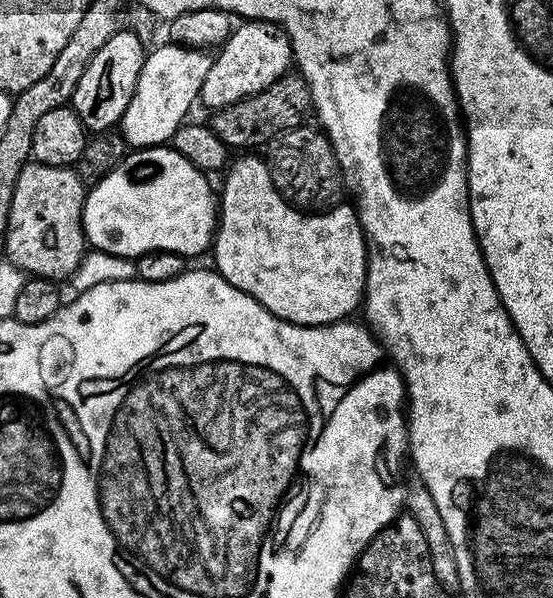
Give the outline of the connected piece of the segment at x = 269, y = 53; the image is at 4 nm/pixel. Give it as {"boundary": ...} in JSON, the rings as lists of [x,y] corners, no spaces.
{"boundary":[[[246,20],[243,23],[243,26],[242,23],[235,25],[230,31],[230,39],[222,43],[213,55],[208,76],[204,76],[200,102],[207,106],[207,111],[222,110],[241,98],[258,94],[264,88],[276,84],[276,80],[285,74],[291,73],[294,50],[282,27],[273,22],[257,20]]]}

